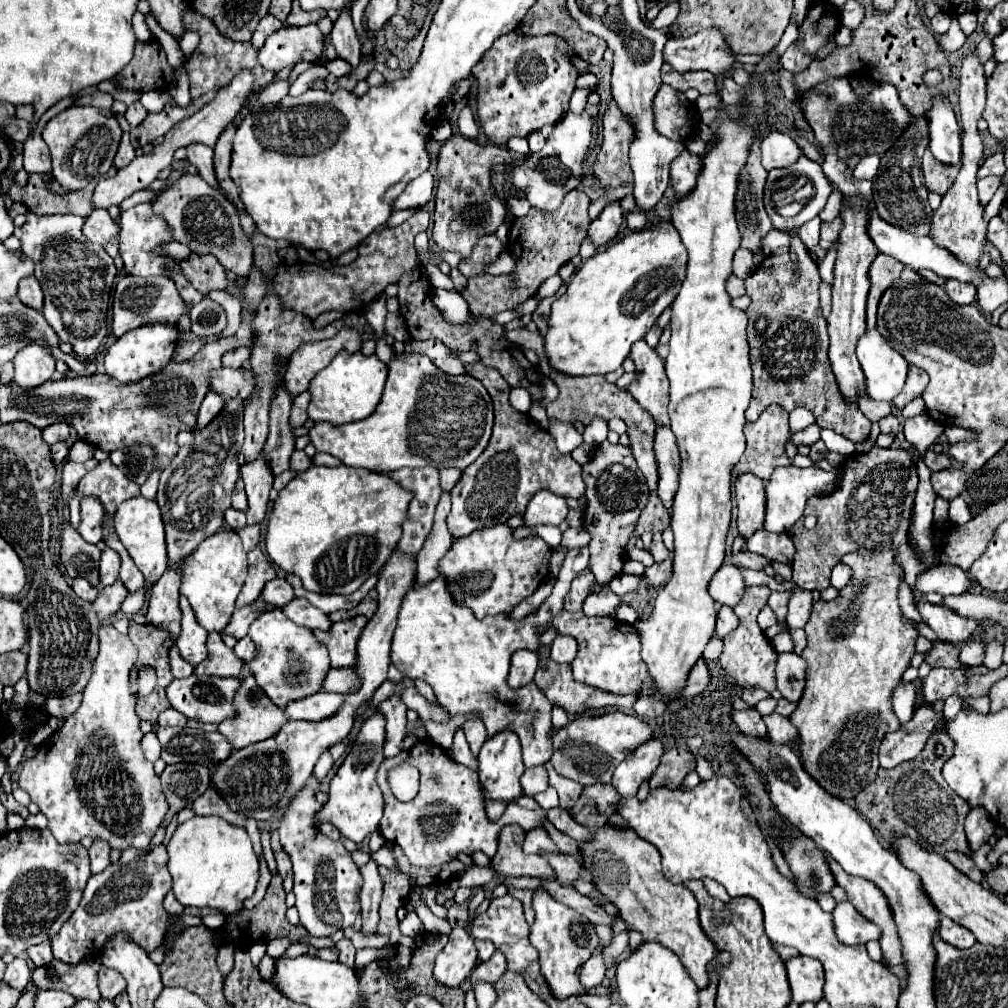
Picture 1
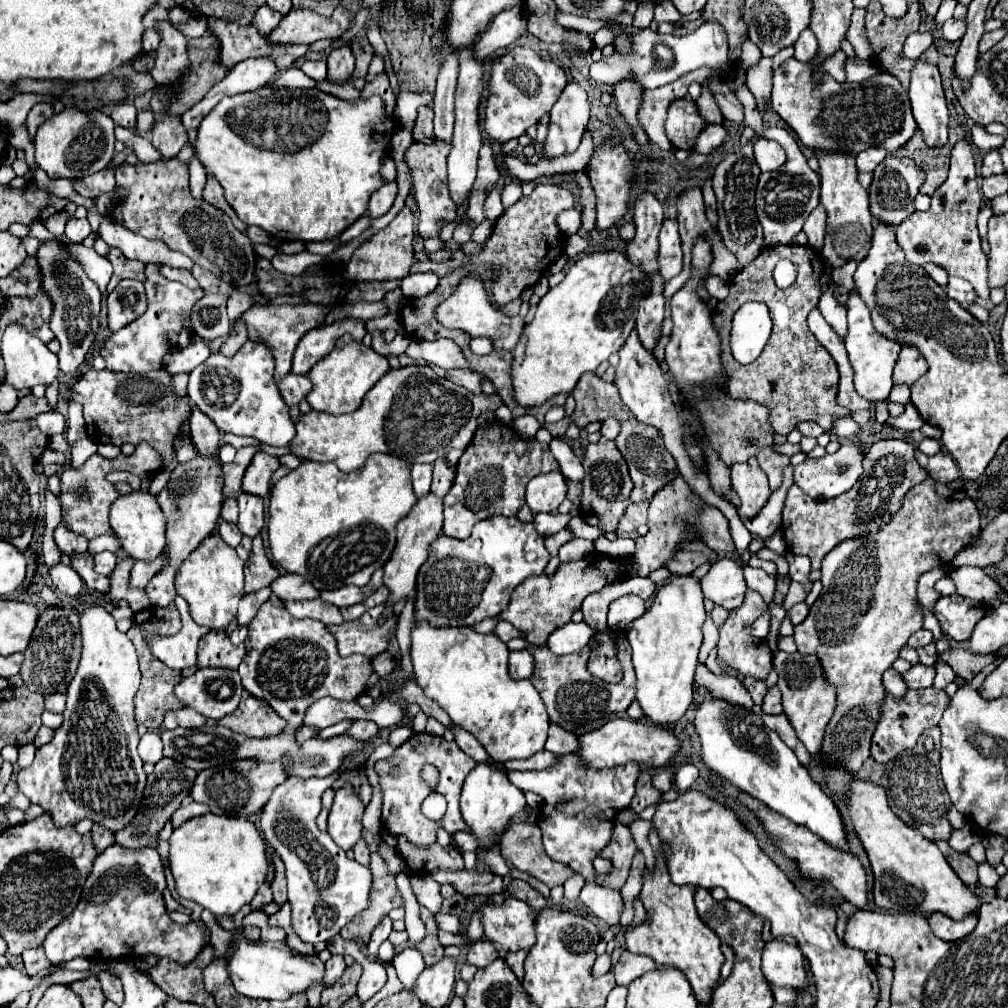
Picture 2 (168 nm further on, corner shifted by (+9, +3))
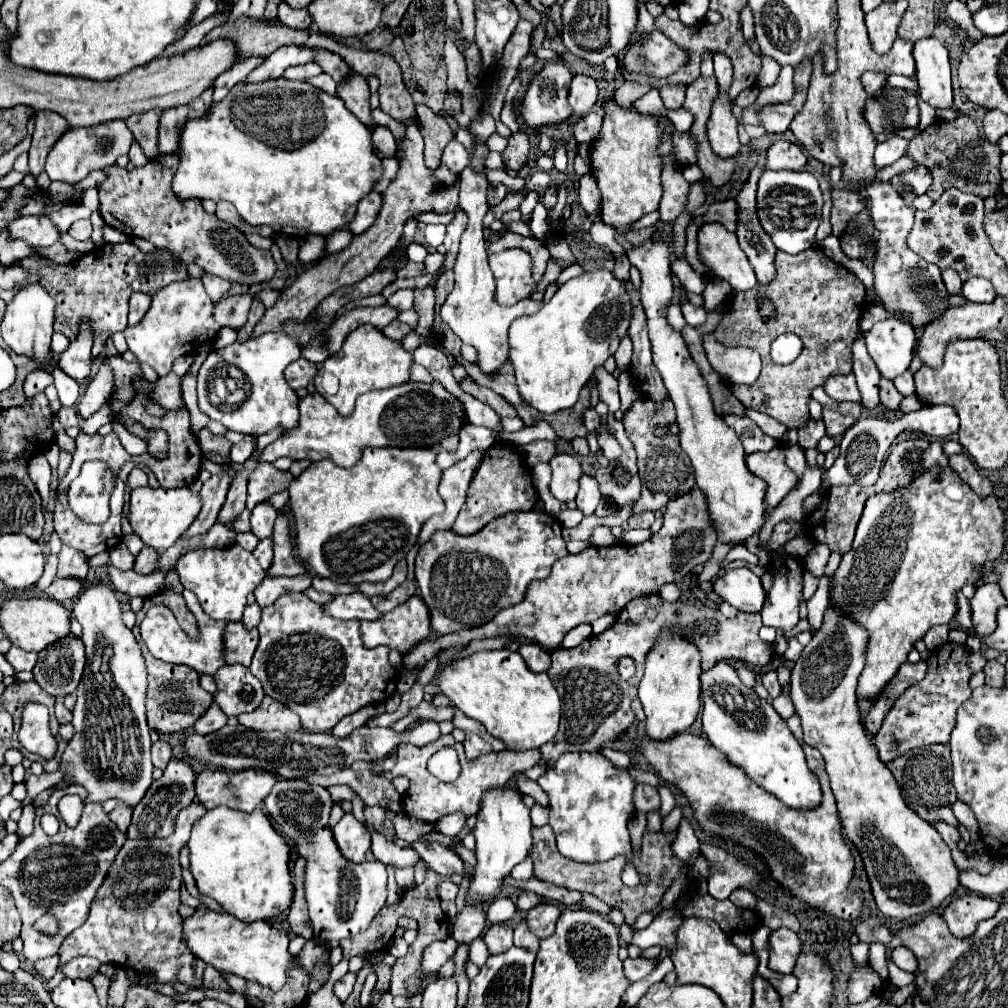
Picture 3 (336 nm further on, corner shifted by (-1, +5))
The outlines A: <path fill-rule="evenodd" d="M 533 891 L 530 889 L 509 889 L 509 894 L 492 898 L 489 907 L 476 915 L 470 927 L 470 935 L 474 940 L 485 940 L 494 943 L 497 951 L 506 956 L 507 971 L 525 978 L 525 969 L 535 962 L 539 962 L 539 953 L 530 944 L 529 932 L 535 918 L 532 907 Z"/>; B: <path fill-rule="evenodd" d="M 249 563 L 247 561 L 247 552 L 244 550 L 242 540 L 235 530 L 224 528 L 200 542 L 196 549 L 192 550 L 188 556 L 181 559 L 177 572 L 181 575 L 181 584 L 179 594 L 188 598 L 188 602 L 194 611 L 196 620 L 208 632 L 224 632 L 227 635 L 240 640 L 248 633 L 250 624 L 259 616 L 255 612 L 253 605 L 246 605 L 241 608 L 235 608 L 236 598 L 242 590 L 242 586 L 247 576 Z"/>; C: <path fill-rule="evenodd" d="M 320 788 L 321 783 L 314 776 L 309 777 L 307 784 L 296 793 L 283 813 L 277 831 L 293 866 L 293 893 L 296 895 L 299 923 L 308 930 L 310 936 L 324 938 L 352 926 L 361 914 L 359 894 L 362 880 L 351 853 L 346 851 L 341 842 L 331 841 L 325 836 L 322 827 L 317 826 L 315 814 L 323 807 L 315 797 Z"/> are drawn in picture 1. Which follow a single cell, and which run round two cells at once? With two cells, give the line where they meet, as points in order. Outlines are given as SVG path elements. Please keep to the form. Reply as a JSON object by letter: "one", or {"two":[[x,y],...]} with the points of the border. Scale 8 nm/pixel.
{"A":{"two":[[508,894],[520,901],[525,921],[529,926]]},"B":{"two":[[235,608],[229,619],[223,630]]},"C":"one"}

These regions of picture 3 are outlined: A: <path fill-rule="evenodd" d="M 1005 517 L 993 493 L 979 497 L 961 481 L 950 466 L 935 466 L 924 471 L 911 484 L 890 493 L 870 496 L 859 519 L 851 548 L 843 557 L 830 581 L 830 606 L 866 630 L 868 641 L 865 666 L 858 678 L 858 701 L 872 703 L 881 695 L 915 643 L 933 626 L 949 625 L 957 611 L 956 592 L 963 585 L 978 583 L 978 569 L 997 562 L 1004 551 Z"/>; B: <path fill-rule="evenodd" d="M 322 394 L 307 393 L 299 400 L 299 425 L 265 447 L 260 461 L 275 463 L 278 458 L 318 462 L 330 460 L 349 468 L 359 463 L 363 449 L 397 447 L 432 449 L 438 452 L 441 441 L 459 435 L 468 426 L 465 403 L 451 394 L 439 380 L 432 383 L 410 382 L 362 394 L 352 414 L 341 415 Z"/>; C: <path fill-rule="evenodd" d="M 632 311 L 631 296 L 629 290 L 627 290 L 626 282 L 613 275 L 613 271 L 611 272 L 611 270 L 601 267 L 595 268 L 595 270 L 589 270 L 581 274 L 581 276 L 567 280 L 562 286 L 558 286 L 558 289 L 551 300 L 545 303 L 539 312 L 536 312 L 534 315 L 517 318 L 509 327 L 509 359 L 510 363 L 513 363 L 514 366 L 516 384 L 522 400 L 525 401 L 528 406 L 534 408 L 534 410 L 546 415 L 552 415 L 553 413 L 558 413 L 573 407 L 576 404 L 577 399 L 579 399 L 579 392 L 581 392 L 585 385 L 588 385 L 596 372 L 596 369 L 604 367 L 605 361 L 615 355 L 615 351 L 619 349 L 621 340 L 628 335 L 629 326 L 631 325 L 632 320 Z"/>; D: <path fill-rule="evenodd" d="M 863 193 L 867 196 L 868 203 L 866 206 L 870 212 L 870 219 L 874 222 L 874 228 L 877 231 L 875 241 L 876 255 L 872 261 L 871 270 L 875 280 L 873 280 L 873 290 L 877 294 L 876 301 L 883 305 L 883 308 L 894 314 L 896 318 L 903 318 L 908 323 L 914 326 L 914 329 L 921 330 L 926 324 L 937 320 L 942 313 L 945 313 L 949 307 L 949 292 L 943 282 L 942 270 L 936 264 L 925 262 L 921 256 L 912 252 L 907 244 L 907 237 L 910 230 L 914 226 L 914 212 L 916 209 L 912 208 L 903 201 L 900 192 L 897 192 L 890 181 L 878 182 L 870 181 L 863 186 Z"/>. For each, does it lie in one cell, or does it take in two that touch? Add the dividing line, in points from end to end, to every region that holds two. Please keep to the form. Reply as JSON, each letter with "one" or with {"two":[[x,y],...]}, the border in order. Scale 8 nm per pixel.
{"A":"one","B":"one","C":"one","D":"one"}

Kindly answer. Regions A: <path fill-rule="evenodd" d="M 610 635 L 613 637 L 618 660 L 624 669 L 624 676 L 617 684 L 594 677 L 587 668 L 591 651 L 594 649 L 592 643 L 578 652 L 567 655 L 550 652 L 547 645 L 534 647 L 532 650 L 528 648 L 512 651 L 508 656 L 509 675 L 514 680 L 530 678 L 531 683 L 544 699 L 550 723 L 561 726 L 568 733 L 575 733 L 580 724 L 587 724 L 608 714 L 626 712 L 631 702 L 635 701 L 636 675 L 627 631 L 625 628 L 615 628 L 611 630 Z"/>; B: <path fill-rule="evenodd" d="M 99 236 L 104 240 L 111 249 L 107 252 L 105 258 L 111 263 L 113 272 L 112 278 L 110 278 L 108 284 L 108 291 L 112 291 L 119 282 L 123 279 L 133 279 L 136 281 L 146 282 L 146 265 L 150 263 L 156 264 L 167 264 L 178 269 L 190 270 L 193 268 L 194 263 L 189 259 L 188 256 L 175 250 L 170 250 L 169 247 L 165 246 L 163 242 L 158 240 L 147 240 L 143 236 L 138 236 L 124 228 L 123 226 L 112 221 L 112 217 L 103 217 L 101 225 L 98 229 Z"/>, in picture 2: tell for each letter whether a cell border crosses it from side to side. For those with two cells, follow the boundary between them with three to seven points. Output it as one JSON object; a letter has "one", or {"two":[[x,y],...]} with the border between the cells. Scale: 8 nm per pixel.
{"A":{"two":[[532,650],[534,667],[530,677]]},"B":{"two":[[111,248],[116,247],[127,257],[138,259],[145,265]]}}

